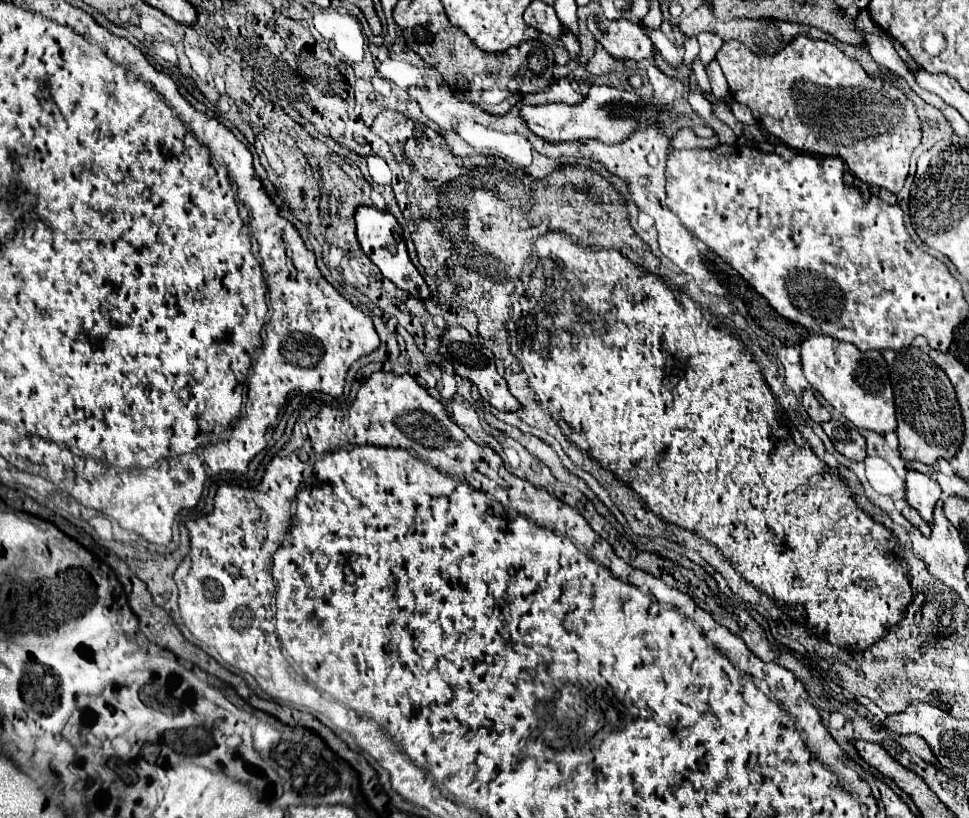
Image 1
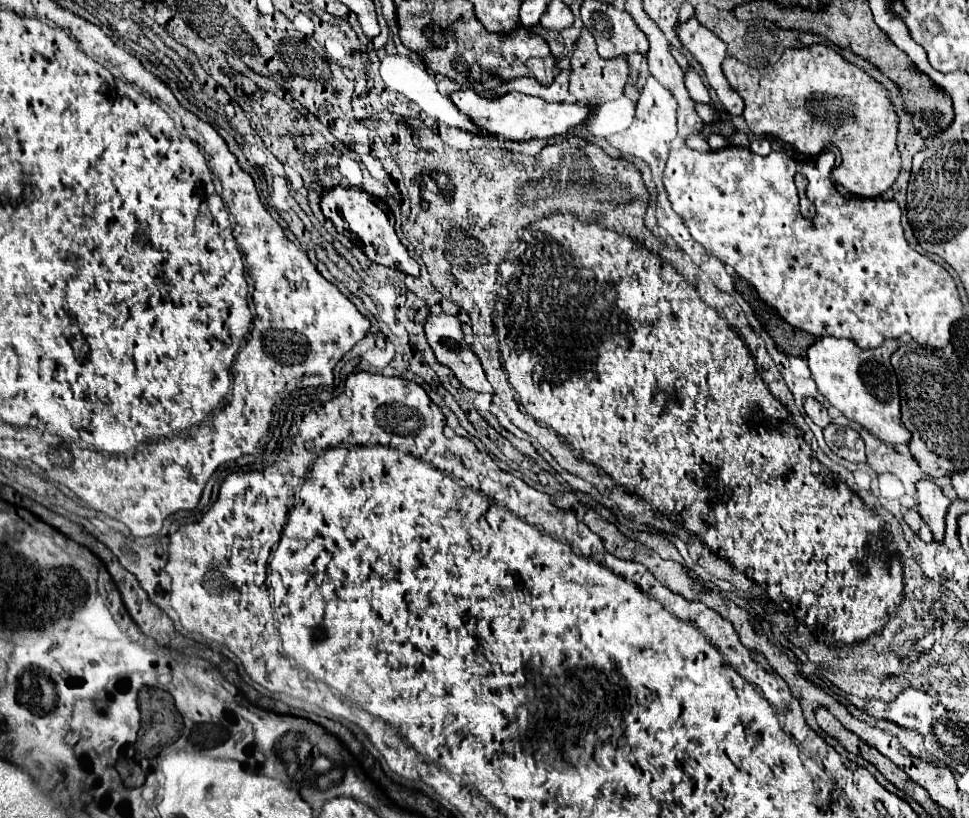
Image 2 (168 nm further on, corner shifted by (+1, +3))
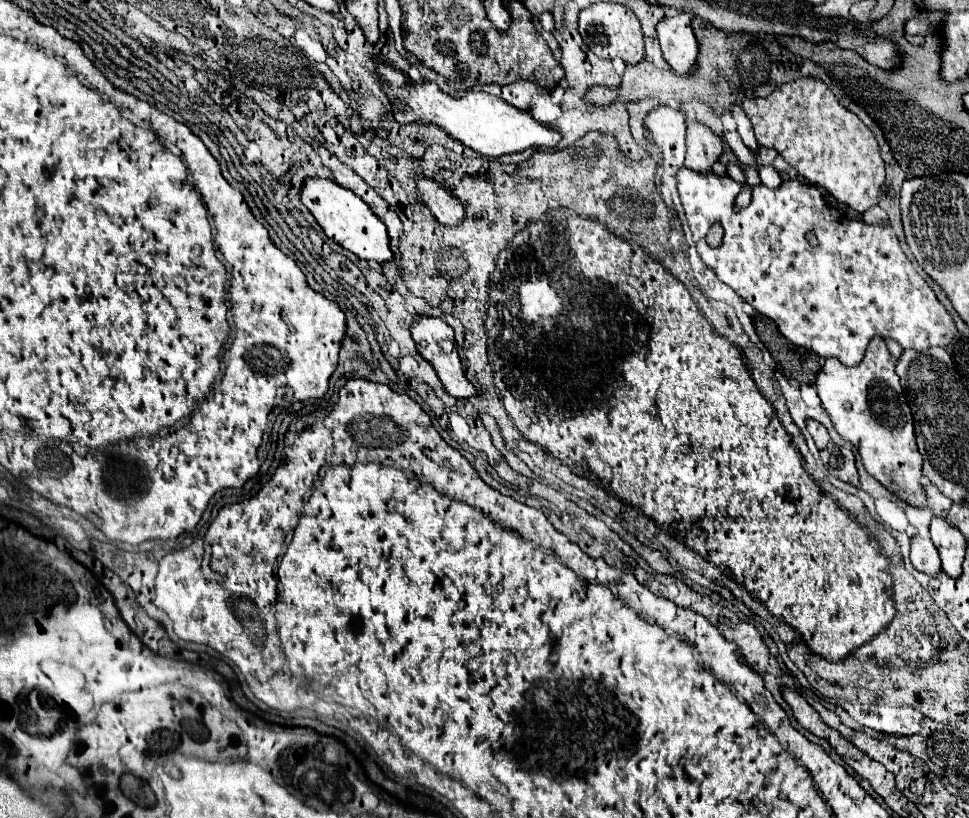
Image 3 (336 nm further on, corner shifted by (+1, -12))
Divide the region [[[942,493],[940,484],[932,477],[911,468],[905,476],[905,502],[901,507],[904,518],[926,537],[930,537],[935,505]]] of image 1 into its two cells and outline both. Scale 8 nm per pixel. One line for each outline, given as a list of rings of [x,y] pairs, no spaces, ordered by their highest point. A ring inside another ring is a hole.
[[[911,468],[905,476],[905,502],[917,510],[928,524],[934,521],[935,505],[942,493],[940,484],[932,477]]]
[[[905,504],[901,507],[901,513],[904,515],[904,518],[912,524],[913,528],[920,530],[926,537],[930,537],[932,531],[931,524],[924,521],[922,516],[918,515],[917,510],[914,510],[910,505]]]

